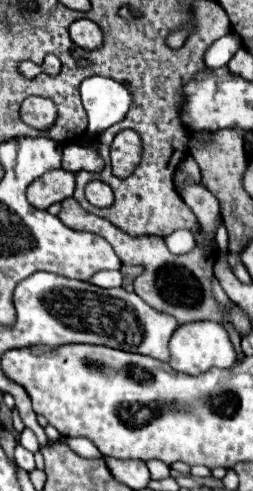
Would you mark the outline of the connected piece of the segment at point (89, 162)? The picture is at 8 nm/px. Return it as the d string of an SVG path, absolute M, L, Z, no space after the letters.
M82 142L82 144L68 144L68 146L64 148L62 168L76 174L76 172L80 172L80 170L98 172L102 166L100 166L98 158L94 156L94 152L90 150L90 144L88 144L88 142Z

